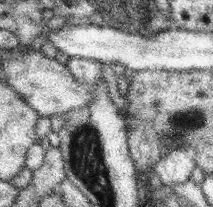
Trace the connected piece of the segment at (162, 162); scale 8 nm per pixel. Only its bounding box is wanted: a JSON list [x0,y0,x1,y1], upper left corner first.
[152,145,196,186]

